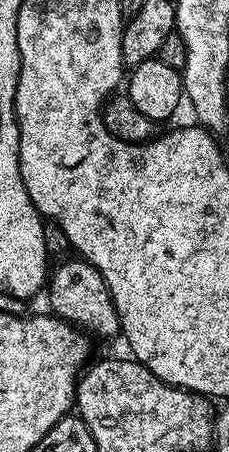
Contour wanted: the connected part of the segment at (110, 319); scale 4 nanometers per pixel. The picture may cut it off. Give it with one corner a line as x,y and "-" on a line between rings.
83,259
76,261
61,260
60,266
51,270
46,282
46,294
48,293
48,305
55,316
61,317
69,325
75,325
77,329
96,337
112,337
120,333
120,320
118,311
114,307
114,299
108,294
106,283
102,275

